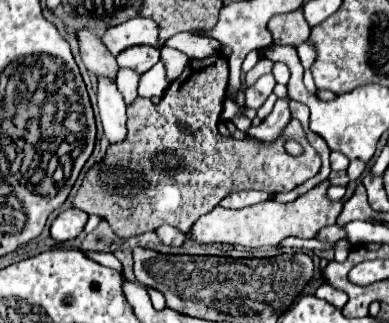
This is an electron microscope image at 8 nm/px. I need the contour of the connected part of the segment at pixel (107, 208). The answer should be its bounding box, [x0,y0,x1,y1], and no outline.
[72,54,320,238]

